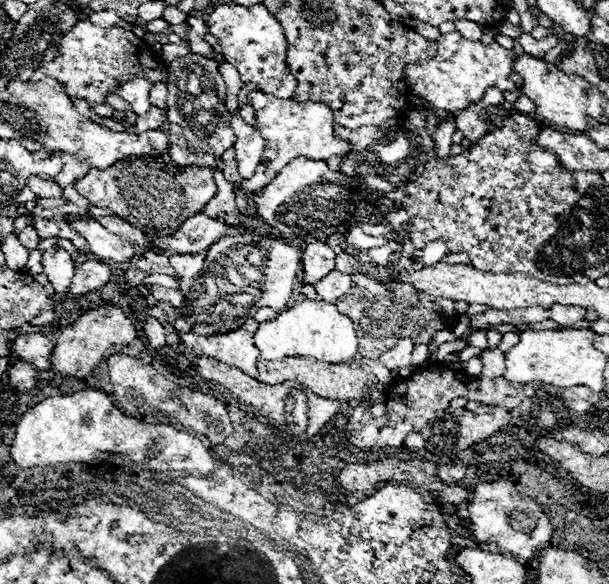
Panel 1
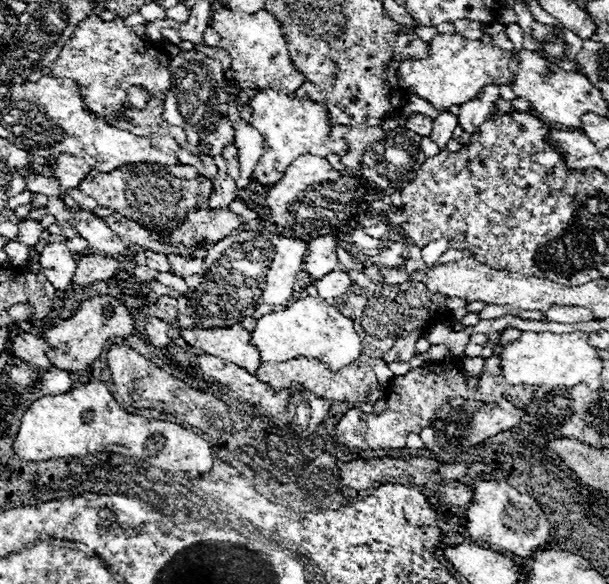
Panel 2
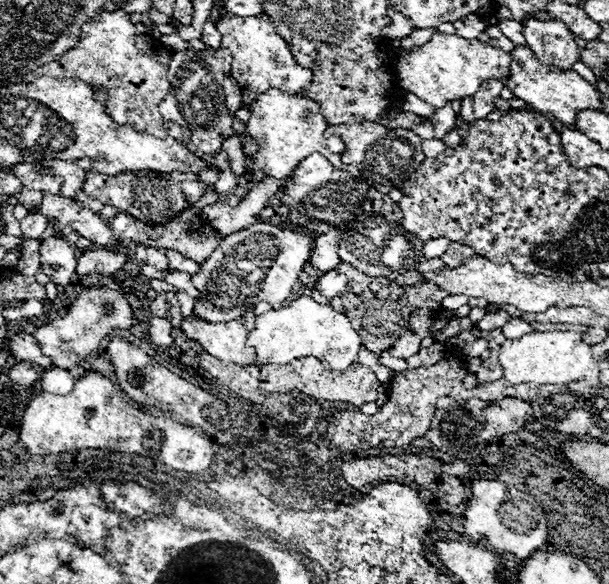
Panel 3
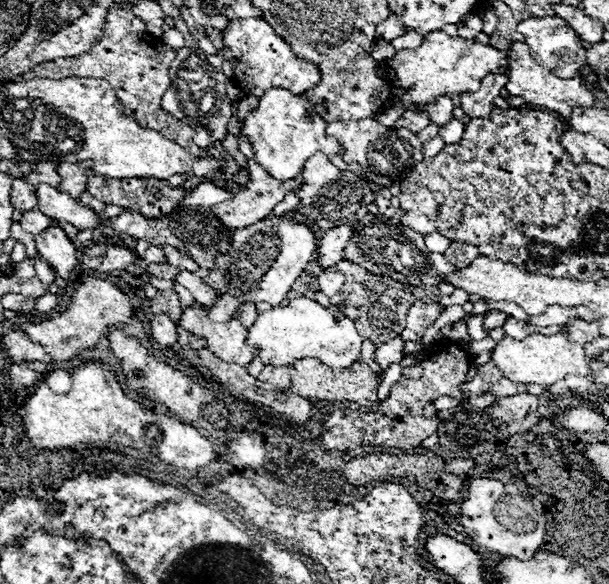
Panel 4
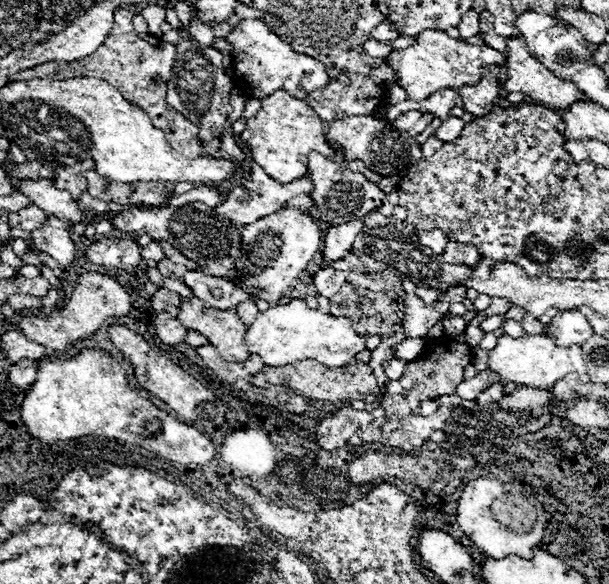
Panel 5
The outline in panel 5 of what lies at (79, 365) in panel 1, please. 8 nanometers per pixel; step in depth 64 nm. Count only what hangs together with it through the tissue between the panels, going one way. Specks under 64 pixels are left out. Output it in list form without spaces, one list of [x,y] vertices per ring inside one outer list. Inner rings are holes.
[[[84,272],[78,276],[74,292],[72,292],[70,300],[66,302],[64,310],[60,310],[52,316],[46,316],[46,318],[38,318],[38,316],[28,318],[26,316],[20,320],[20,330],[34,342],[42,344],[48,354],[56,354],[56,352],[64,352],[66,348],[74,346],[80,338],[92,336],[106,318],[126,316],[130,312],[130,308],[132,308],[130,296],[118,280],[114,280],[106,274],[98,274],[98,272]]]

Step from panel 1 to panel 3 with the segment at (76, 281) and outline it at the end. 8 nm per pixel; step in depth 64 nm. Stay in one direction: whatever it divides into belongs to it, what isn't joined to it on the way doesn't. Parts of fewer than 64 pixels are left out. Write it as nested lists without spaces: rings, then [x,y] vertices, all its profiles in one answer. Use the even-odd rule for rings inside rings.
[[[96,248],[96,250],[88,250],[78,258],[78,266],[76,266],[76,274],[78,276],[86,276],[86,274],[114,274],[116,270],[120,270],[126,264],[128,256],[114,252],[114,250],[106,250],[106,248]]]

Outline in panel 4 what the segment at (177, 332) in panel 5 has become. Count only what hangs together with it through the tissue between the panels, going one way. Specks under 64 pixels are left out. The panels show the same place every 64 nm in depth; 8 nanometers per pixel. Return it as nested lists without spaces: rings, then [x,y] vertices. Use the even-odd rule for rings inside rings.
[[[160,314],[160,316],[154,316],[152,322],[150,322],[150,330],[152,330],[152,336],[158,344],[162,346],[172,346],[178,342],[178,332],[176,332],[176,324],[174,320],[168,316],[168,314]]]

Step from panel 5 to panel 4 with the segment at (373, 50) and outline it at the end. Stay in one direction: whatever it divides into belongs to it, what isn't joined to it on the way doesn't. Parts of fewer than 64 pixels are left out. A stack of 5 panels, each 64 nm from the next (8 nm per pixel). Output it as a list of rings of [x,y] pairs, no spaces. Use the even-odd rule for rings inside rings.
[[[388,42],[372,44],[372,58],[376,58],[376,60],[390,60],[392,54],[396,54],[396,50]]]

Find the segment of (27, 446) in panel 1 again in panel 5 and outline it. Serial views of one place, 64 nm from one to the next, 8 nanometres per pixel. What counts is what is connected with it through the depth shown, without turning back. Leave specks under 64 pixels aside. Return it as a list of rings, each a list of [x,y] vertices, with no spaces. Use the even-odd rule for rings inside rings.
[[[86,348],[82,352],[76,352],[72,358],[56,358],[46,356],[38,362],[38,374],[40,378],[32,384],[28,390],[24,404],[22,404],[22,420],[28,426],[28,434],[42,440],[42,442],[58,442],[58,440],[72,440],[88,434],[104,436],[116,442],[134,442],[160,458],[166,458],[172,464],[198,464],[204,466],[210,460],[214,460],[216,450],[214,444],[200,434],[194,426],[182,424],[174,416],[158,410],[150,400],[142,398],[136,388],[130,384],[130,376],[126,372],[126,366],[122,362],[116,362],[106,350],[100,348]]]

